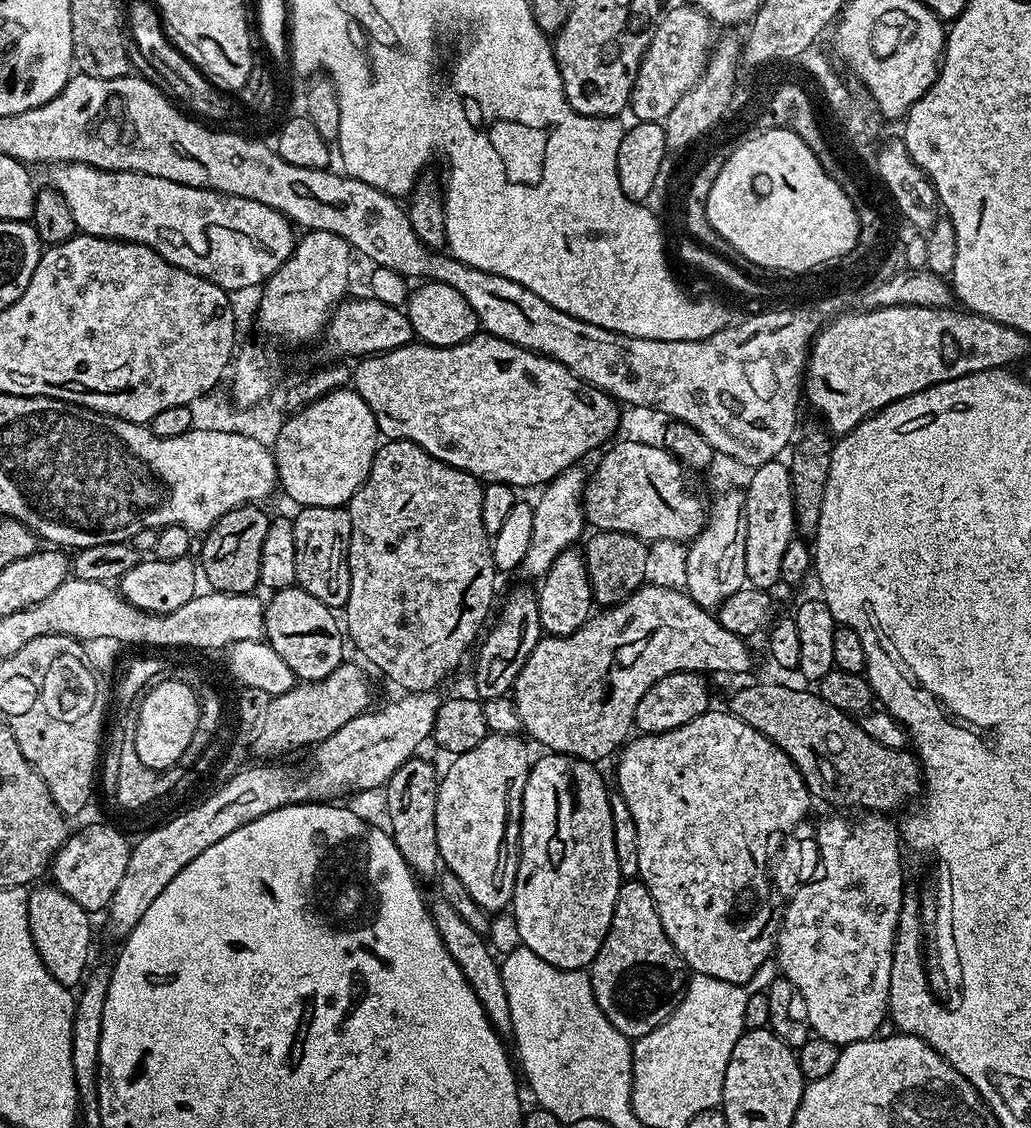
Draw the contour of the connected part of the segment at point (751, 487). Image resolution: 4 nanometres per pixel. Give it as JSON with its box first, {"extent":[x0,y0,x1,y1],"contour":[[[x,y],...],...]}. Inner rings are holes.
{"extent":[744,459,797,590],"contour":[[[779,459],[766,461],[754,468],[744,497],[746,518],[746,574],[751,587],[772,590],[781,583],[782,554],[797,535],[795,500],[792,497],[792,473]]]}

